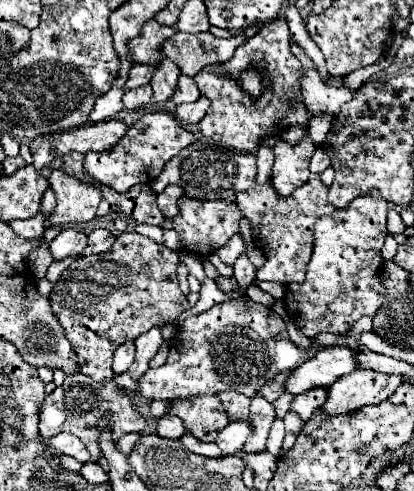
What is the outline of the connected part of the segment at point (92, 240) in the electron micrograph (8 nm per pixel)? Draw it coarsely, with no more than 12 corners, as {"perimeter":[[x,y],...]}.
{"perimeter":[[105,228],[89,234],[83,254],[101,254],[115,242],[115,234]]}

